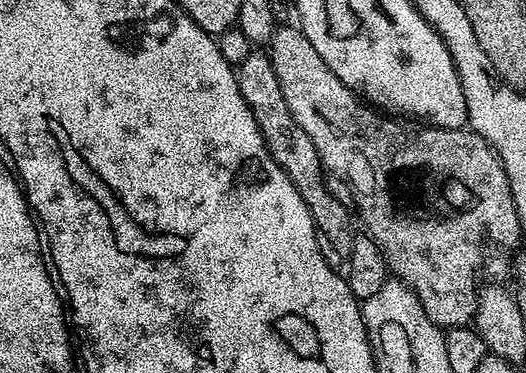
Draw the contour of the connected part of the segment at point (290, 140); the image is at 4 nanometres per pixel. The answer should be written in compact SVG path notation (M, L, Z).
M254 50L236 68L238 90L242 90L242 98L250 106L254 118L260 127L264 145L274 162L294 182L298 194L302 194L302 202L310 210L316 223L316 234L320 238L320 249L333 266L343 265L350 258L350 250L354 239L352 232L353 213L342 202L338 202L330 194L326 169L320 162L318 150L314 150L314 142L298 122L294 122L294 114L286 106L286 98L282 98L282 86L278 86L278 74L274 74L272 57L267 51Z

